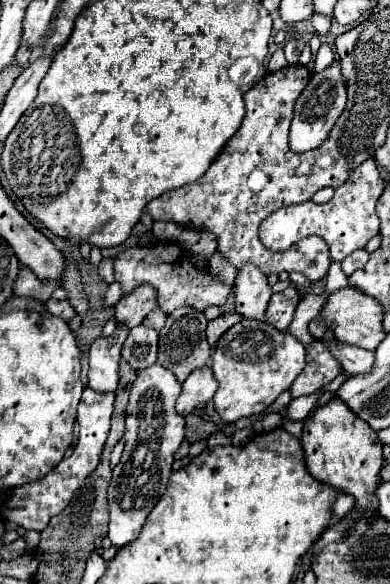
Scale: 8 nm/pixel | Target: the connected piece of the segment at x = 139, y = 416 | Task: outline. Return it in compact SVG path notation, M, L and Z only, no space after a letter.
M158 362L146 370L140 370L132 384L126 408L124 452L120 462L112 468L112 480L108 486L108 538L118 548L140 536L146 516L166 490L168 478L172 474L174 454L184 440L184 418L180 418L174 408L178 394L180 384L176 382L174 374Z

